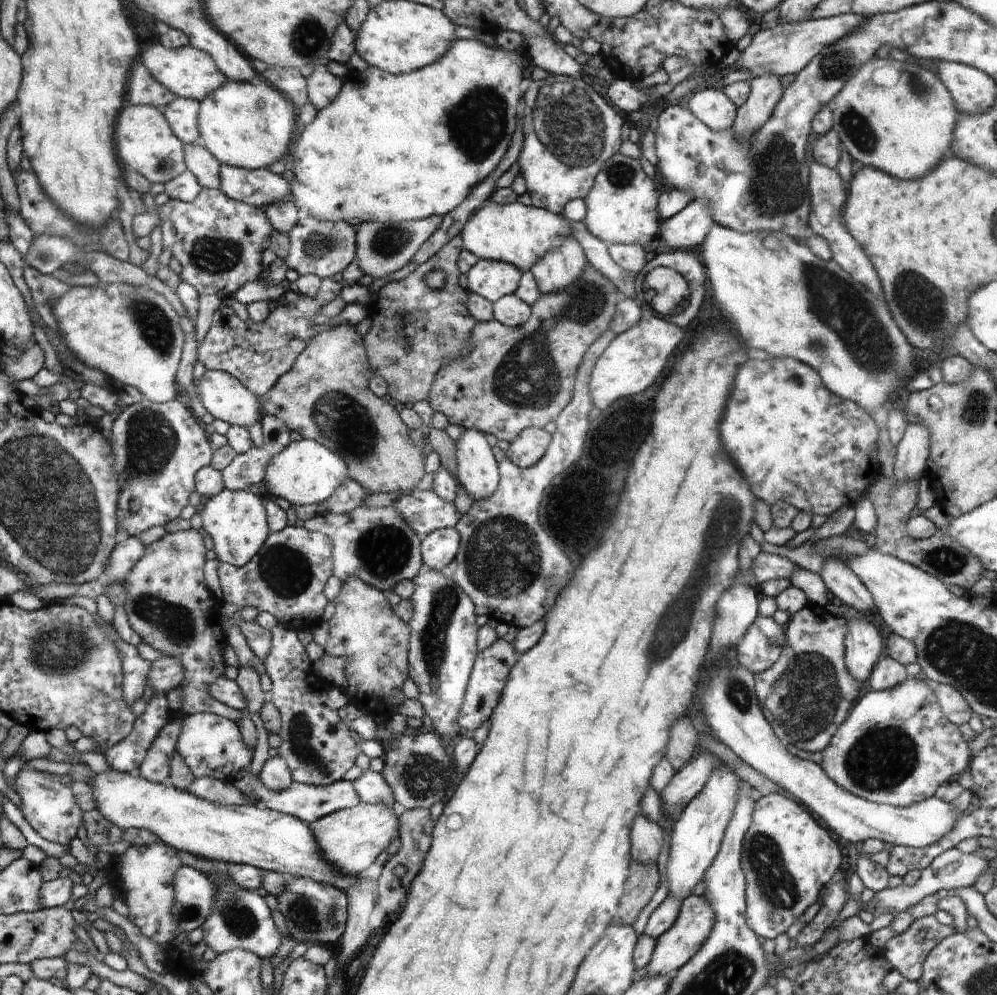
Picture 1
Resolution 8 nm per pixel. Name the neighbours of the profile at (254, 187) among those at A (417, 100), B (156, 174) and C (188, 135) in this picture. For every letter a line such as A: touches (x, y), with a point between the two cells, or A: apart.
A: touches (290, 189)
B: apart
C: apart

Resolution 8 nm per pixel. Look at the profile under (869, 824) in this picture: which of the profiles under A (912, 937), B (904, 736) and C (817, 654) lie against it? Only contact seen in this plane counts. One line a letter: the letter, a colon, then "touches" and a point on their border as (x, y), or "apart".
A: apart
B: touches (864, 797)
C: touches (764, 714)

